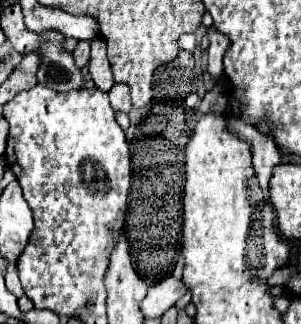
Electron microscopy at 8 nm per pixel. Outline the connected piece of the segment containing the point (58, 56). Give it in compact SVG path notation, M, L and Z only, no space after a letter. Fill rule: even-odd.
M44 30L38 36L38 82L56 92L72 92L84 88L84 74L74 64L72 52L64 48L64 34L58 30Z

